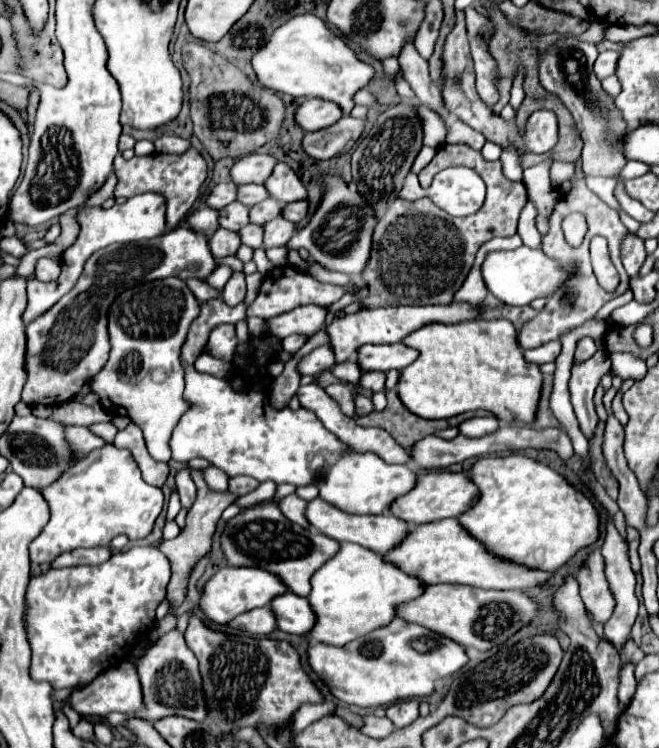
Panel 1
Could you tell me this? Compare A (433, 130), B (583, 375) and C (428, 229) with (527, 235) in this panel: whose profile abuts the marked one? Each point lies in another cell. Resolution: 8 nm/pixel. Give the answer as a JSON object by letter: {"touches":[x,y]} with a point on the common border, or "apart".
{"A":"apart","B":"apart","C":{"touches":[519,215]}}

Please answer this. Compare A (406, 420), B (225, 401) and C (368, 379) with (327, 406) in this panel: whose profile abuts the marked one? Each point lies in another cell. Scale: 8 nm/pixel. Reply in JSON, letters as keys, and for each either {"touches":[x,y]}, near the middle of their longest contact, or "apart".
{"A":{"touches":[383,430]},"B":{"touches":[347,443]},"C":"apart"}

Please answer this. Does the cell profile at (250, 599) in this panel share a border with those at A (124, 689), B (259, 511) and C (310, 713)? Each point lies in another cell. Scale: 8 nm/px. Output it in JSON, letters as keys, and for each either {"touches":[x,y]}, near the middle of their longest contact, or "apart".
{"A":"apart","B":{"touches":[262,569]},"C":"apart"}

